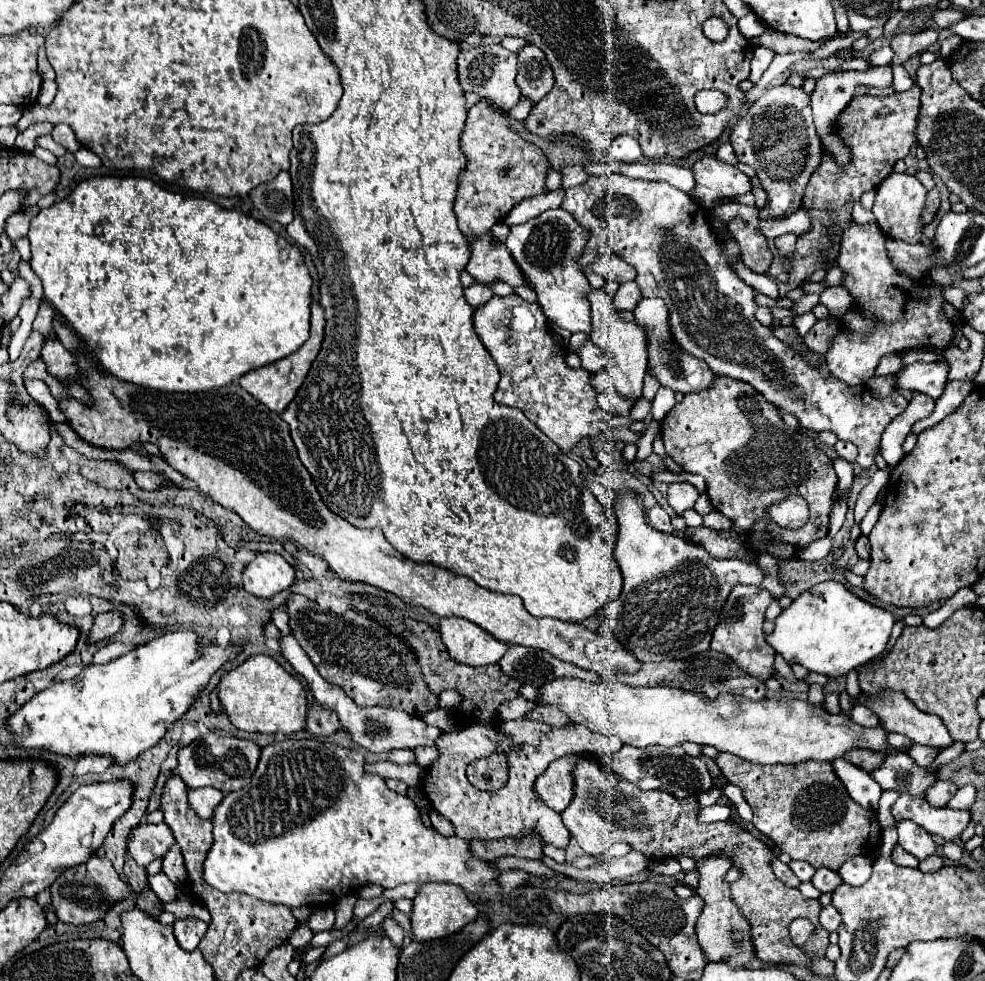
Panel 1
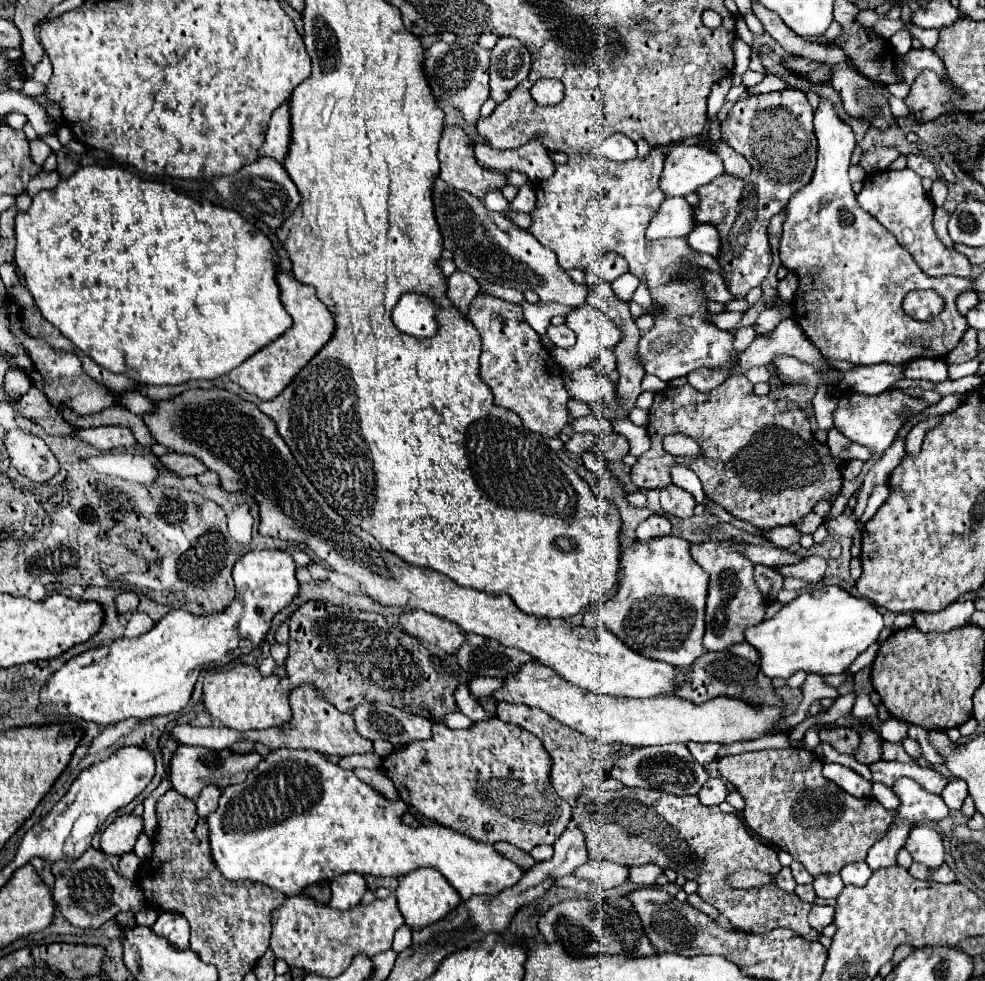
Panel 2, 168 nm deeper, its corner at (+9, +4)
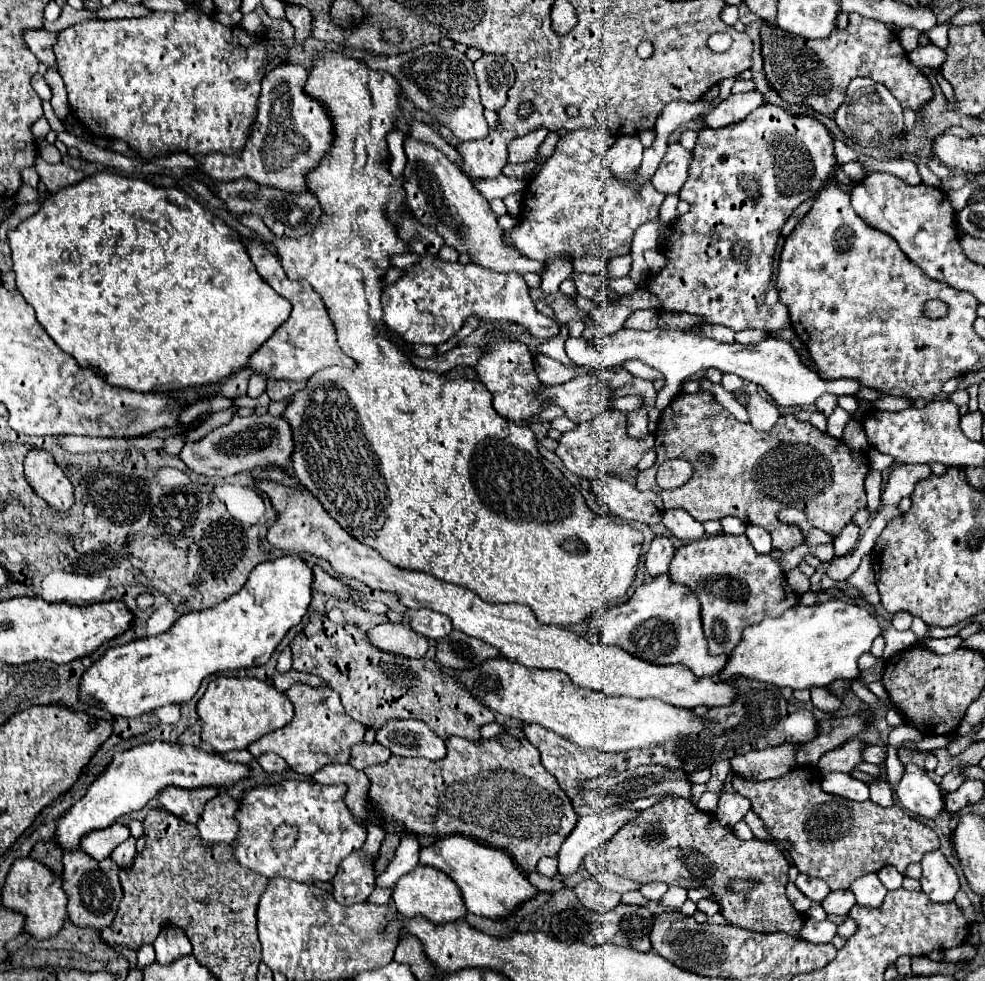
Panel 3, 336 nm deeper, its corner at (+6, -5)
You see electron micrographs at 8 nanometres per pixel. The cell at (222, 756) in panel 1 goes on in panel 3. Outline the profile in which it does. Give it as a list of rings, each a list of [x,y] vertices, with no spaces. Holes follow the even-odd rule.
[[[167,787],[159,797],[159,805],[167,813],[171,813],[175,817],[181,817],[183,821],[195,825],[199,821],[201,813],[203,813],[205,803],[209,799],[213,799],[217,793],[219,791],[213,789],[213,787],[193,789],[193,791],[179,789],[179,787]]]

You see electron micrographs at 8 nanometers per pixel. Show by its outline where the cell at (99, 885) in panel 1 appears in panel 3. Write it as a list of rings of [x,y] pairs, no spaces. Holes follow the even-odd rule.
[[[81,849],[67,851],[63,855],[63,889],[69,897],[69,919],[79,925],[79,927],[93,927],[93,929],[103,929],[109,927],[115,913],[117,905],[123,897],[123,889],[119,883],[119,865],[107,857],[103,861],[95,861]]]

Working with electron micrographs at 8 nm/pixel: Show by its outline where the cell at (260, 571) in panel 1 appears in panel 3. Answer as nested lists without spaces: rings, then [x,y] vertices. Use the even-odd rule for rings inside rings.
[[[285,555],[273,561],[259,563],[243,589],[219,605],[203,611],[191,611],[181,615],[181,619],[167,629],[161,635],[153,637],[143,637],[137,641],[131,641],[121,647],[111,647],[101,659],[97,659],[81,677],[81,689],[79,689],[79,699],[83,703],[99,705],[107,709],[111,715],[121,715],[121,717],[141,717],[143,713],[155,711],[161,705],[167,703],[185,703],[189,701],[201,681],[213,673],[221,671],[235,671],[235,669],[245,669],[253,665],[265,665],[271,657],[271,653],[277,649],[285,633],[299,625],[303,615],[309,609],[311,603],[311,585],[313,585],[313,571],[309,565],[299,557],[299,555]]]

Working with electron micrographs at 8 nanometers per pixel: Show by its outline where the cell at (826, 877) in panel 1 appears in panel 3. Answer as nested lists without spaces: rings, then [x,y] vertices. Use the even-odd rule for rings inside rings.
[[[845,889],[845,891],[831,891],[825,899],[823,899],[823,909],[829,913],[829,915],[845,915],[855,907],[855,895]]]

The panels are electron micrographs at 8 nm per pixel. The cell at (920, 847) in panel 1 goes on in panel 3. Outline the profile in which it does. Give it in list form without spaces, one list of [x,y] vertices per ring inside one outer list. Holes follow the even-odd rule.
[[[941,851],[927,853],[921,861],[921,867],[923,867],[921,885],[923,891],[929,895],[929,899],[935,903],[951,903],[961,883],[957,871],[949,865],[943,853]]]

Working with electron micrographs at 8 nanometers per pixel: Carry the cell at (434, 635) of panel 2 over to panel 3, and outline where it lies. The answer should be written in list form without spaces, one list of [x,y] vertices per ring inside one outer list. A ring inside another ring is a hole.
[[[381,623],[369,629],[365,635],[369,645],[375,645],[375,649],[383,649],[385,653],[395,653],[411,659],[421,659],[429,647],[427,637],[415,633],[403,623]]]

